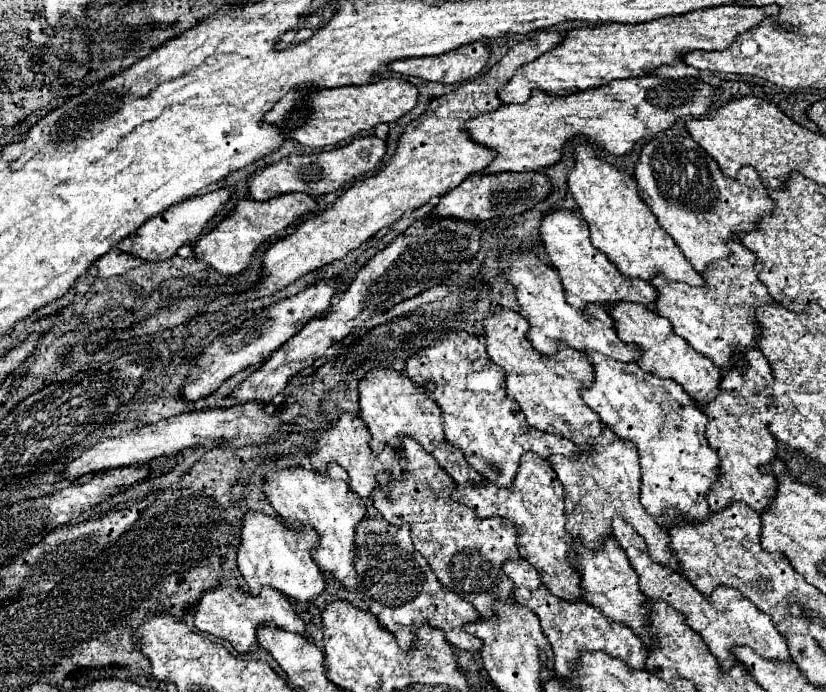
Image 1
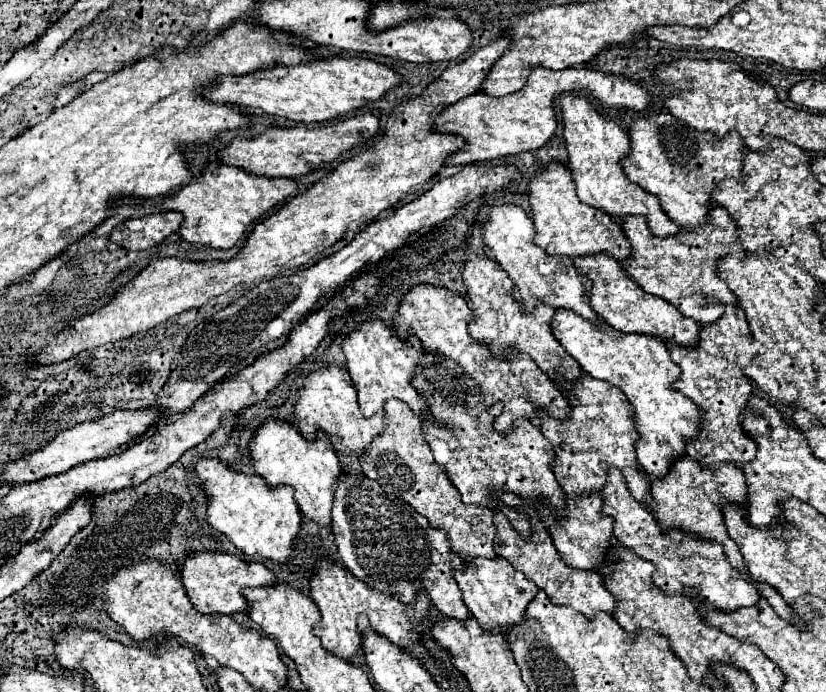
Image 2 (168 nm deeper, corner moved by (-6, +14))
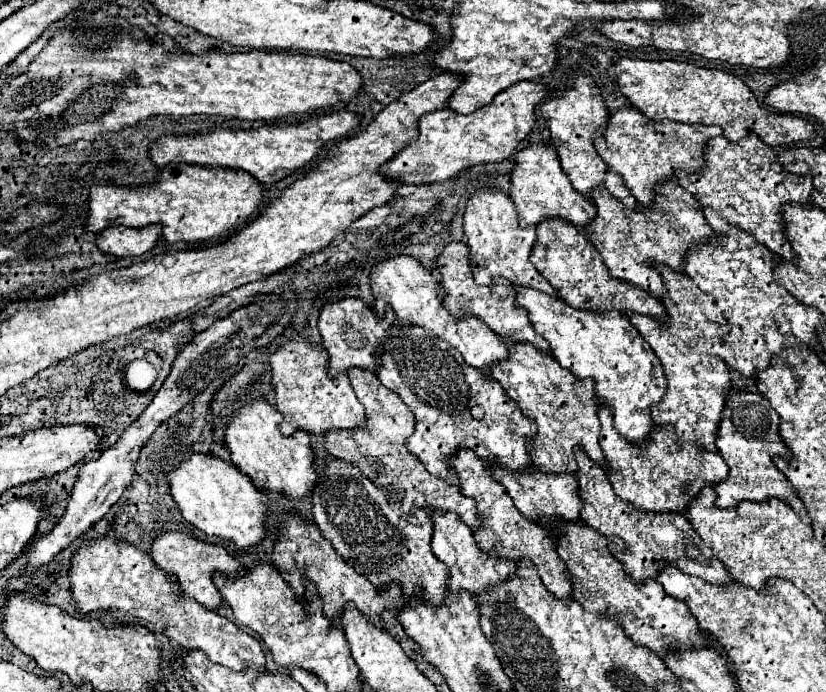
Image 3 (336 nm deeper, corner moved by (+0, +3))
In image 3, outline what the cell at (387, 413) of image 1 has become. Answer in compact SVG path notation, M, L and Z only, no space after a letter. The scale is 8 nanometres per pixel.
M350 297L324 305L320 309L318 329L324 349L328 351L328 371L332 371L332 375L336 375L338 371L346 371L348 367L362 367L370 371L376 369L380 339L384 339L386 335L386 321L380 319L364 301Z

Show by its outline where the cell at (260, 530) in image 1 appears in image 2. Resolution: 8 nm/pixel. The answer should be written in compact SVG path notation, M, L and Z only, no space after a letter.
M202 458L196 464L196 476L210 498L206 520L226 534L236 548L250 558L260 556L278 564L286 564L294 558L302 516L290 486L270 488L260 476L236 474L218 458Z

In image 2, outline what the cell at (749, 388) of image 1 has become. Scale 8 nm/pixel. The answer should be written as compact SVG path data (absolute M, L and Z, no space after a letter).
M726 306L724 316L710 326L702 326L700 332L702 350L694 350L694 354L686 354L686 350L668 346L674 362L682 370L682 378L674 382L674 388L694 400L706 412L700 436L688 444L686 452L690 458L708 468L714 468L720 462L734 462L738 468L742 468L756 456L756 442L742 428L742 412L746 410L746 402L752 396L752 384L742 372L742 366L754 358L748 318L744 316L742 308Z

